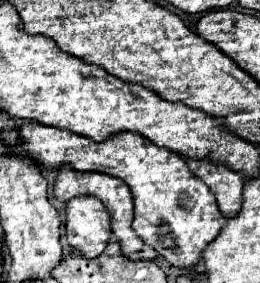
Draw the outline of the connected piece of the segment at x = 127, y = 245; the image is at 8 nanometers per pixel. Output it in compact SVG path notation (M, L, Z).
M60 169L58 177L56 177L56 183L54 183L54 195L62 201L68 201L76 195L94 195L98 197L104 207L108 209L110 213L110 225L112 225L112 233L114 237L118 239L120 247L122 247L122 255L124 257L130 257L130 255L136 255L142 251L144 247L144 241L136 235L136 231L132 229L132 219L134 219L134 203L132 203L132 193L128 189L128 185L124 185L124 181L120 181L118 177L112 177L112 175L104 175L104 173L80 173L80 171L74 171L74 169Z

